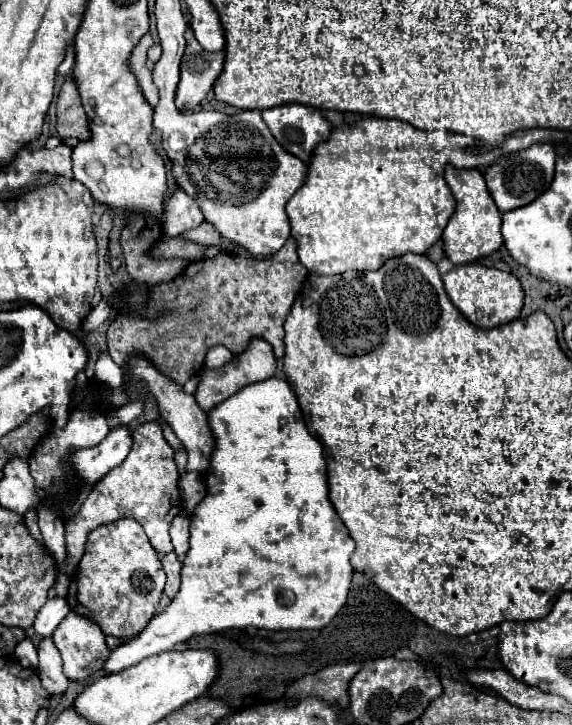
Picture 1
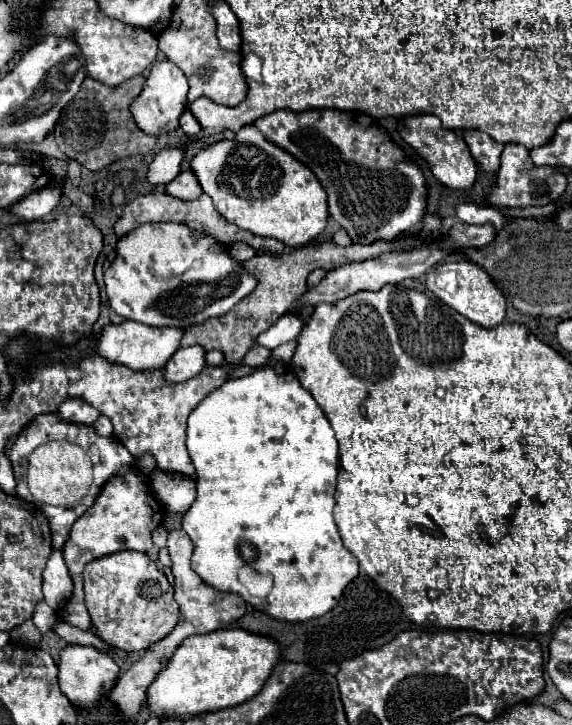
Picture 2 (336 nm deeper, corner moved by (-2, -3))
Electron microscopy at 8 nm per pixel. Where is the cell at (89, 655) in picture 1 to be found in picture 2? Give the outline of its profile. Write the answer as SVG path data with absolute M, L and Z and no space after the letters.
M80 644L66 646L60 652L58 670L60 670L58 672L60 690L80 708L86 708L98 702L114 686L114 680L118 678L118 664L112 660L108 652L102 652L94 646L80 646Z

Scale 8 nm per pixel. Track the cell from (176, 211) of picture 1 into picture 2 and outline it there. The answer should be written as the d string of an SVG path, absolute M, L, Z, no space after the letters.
M190 170L180 172L172 182L164 186L166 194L172 198L178 198L182 202L192 202L202 194L202 188L198 188L198 180L194 180Z

